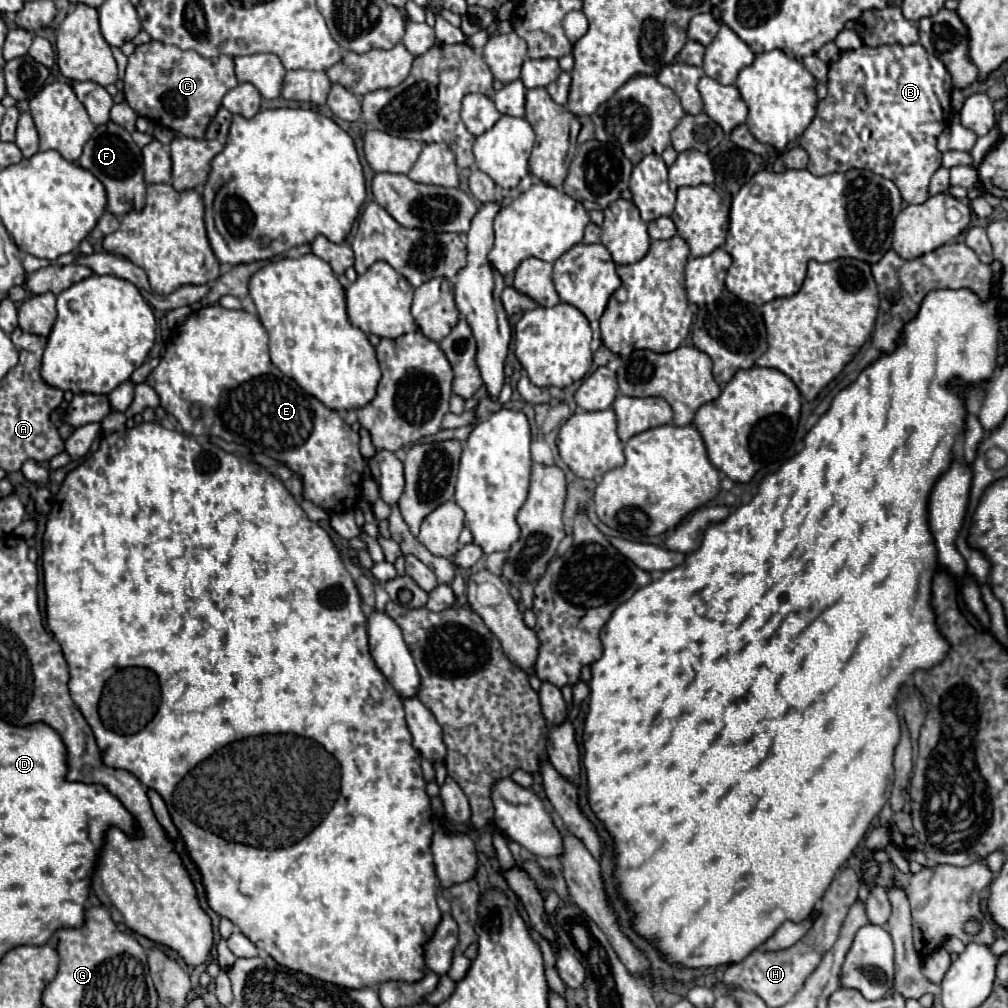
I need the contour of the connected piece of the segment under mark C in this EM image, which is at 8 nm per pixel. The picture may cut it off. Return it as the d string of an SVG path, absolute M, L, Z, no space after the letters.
M151 40L137 46L129 56L125 72L125 100L139 116L147 116L177 134L203 140L223 96L237 84L233 58L203 58L195 50L179 50L177 46Z

